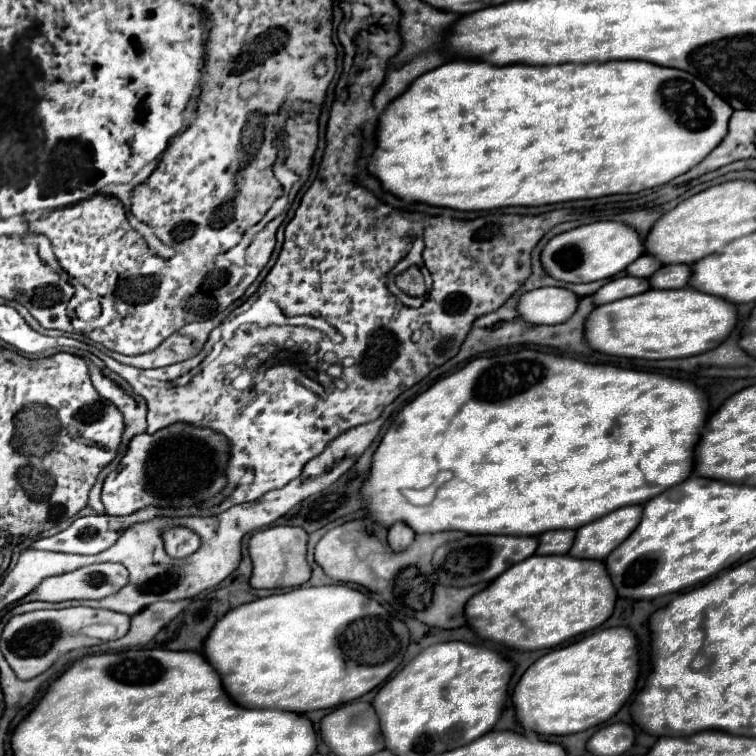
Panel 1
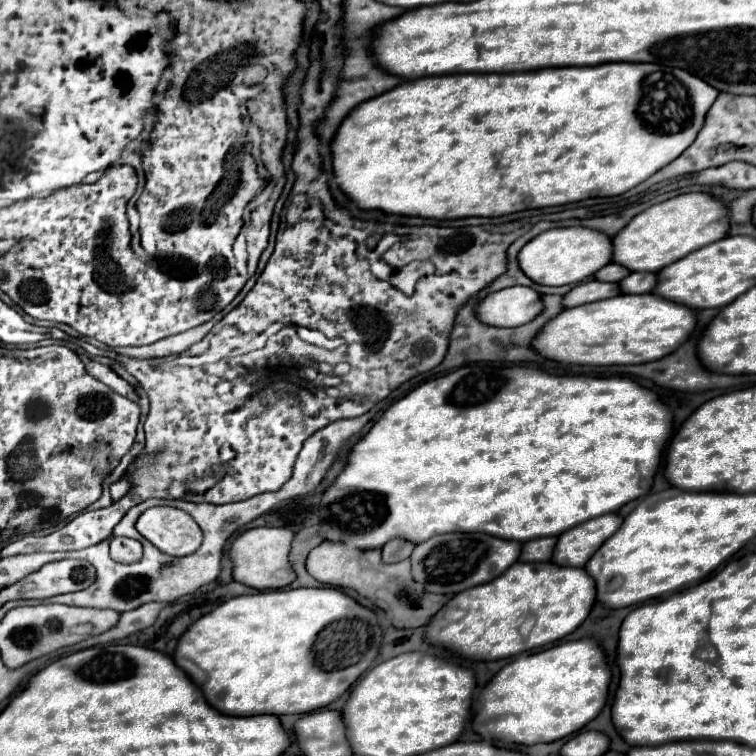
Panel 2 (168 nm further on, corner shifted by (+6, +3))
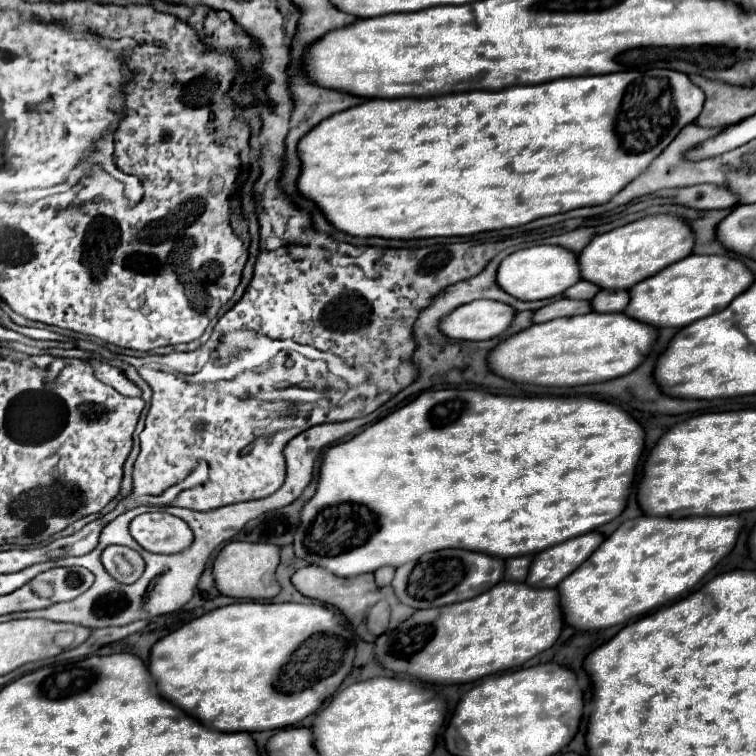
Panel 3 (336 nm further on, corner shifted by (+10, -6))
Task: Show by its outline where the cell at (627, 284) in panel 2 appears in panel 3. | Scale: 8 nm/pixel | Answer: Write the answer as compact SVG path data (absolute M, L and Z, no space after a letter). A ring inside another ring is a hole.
M599 290L595 294L593 310L599 314L613 314L613 312L623 312L625 306L629 304L629 294L625 290Z

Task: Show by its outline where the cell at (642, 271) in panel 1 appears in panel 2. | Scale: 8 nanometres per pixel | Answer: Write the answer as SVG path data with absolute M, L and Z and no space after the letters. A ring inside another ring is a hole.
M609 263L609 265L605 265L603 269L597 271L595 279L597 279L597 281L611 281L611 283L615 281L615 283L619 283L619 281L625 279L629 273L631 273L631 271L629 271L629 269L623 269L623 265Z

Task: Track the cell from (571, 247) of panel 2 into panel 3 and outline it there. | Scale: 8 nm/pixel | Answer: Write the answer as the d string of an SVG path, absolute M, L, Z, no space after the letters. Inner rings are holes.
M531 246L509 254L497 268L497 284L519 300L545 300L561 296L567 288L581 280L577 254L561 246Z

